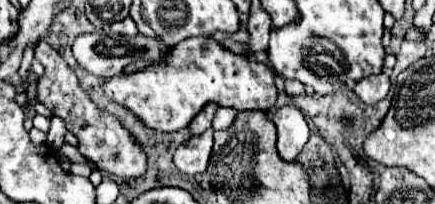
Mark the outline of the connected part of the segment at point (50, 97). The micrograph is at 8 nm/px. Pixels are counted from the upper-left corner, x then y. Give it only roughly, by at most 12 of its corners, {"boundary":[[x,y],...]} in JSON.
{"boundary":[[46,41],[36,101],[64,119],[78,151],[122,179],[146,173],[134,135],[80,87]]}

